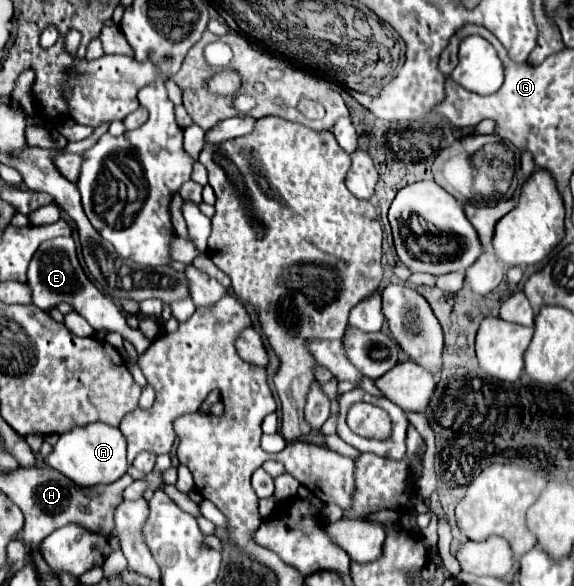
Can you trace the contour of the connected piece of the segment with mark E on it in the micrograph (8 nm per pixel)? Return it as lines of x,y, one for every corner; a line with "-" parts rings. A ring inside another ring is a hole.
59,237
59,239
51,239
47,243
43,243
43,247
39,247
39,251
33,255
29,271
27,271
27,285
31,289
31,299
33,305
37,305
43,311
49,311
51,307
59,305
61,301
69,303
81,317
85,317
89,321
89,325
95,331
117,331
121,333
127,341
131,341
137,349
137,353
141,355
147,347
149,347
149,339
139,331
139,329
131,329
125,321
125,315
117,309
117,305
113,303
111,297
103,295
85,275
83,267
77,261
77,251
75,251
75,241
73,237

